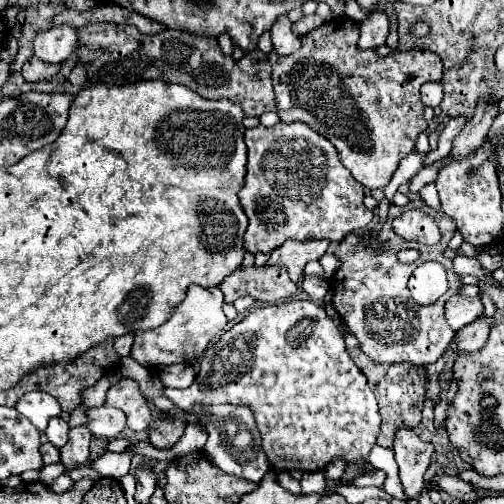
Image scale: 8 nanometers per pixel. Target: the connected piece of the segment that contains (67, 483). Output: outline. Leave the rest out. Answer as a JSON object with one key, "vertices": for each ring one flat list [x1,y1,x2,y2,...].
{"vertices":[[62,474,53,481,51,489,57,493,63,493,71,489,74,483,68,475]]}

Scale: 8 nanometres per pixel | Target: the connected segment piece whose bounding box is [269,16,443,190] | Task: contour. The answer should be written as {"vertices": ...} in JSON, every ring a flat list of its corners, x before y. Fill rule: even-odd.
{"vertices":[[335,18,319,28,313,28,303,36,303,46,293,56,269,56,273,66,273,86,277,114,281,122,305,122,319,134,323,134,339,152,343,166,353,178,369,190,385,188,397,170,401,158,413,152,417,134,427,128,423,120,423,104,419,100,419,88,425,82,439,82,443,74,441,58,429,50,393,52,389,56,377,56,375,50,357,50,359,30,349,18]]}

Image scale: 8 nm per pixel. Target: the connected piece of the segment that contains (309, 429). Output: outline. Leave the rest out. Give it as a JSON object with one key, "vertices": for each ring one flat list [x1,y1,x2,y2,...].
{"vertices":[[291,300,291,302,283,302,283,304,267,304,267,306,261,306,261,308,253,308,241,322,237,322,235,326,231,326,215,344,209,346,209,350,205,350,205,354,199,358,199,372,197,372,197,378,195,382,185,388,185,390,177,390,177,388,165,388,165,394,177,404,181,406,185,412,197,412,195,406,201,408,201,414,209,414,209,406,213,404,235,404,235,406,247,406,253,416,255,416,255,424,261,432,261,446,263,446,263,452,267,454,267,460,269,464,279,470,279,472,291,472,291,470,301,470,301,472,315,472,315,470,323,470,327,464,331,464,333,460,341,458,343,462,347,464,359,464,363,466,365,474,375,474,377,468,369,464,367,456,371,452,371,448,375,446,375,438,379,434,379,422,381,422,381,416,379,416,379,408,377,408,377,400,375,400,375,394,373,390,367,386,367,378,365,374,357,368,357,364,351,360,349,352,347,352,347,346,345,346,345,340,339,332,339,328,335,326,335,322,327,316,327,312,313,304,311,300]]}

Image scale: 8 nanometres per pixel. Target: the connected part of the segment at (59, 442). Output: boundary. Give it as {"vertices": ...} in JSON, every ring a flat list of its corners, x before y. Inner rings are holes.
{"vertices":[[51,418,49,420,49,426,45,430,49,442,57,448,65,446,67,444,67,434,69,434,69,424,63,420,63,418]]}

